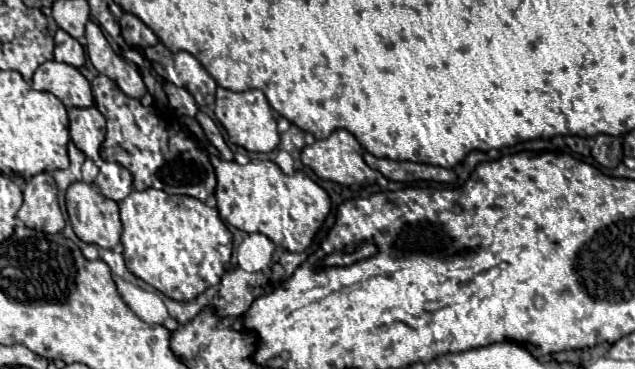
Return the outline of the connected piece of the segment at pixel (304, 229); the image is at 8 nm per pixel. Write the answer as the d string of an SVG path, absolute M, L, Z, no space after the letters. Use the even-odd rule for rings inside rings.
M212 157L212 165L218 177L214 195L218 201L218 213L224 221L244 229L246 233L258 231L292 253L302 253L312 245L316 233L332 209L332 203L328 193L308 175L302 171L284 175L272 161L238 165L236 161Z

